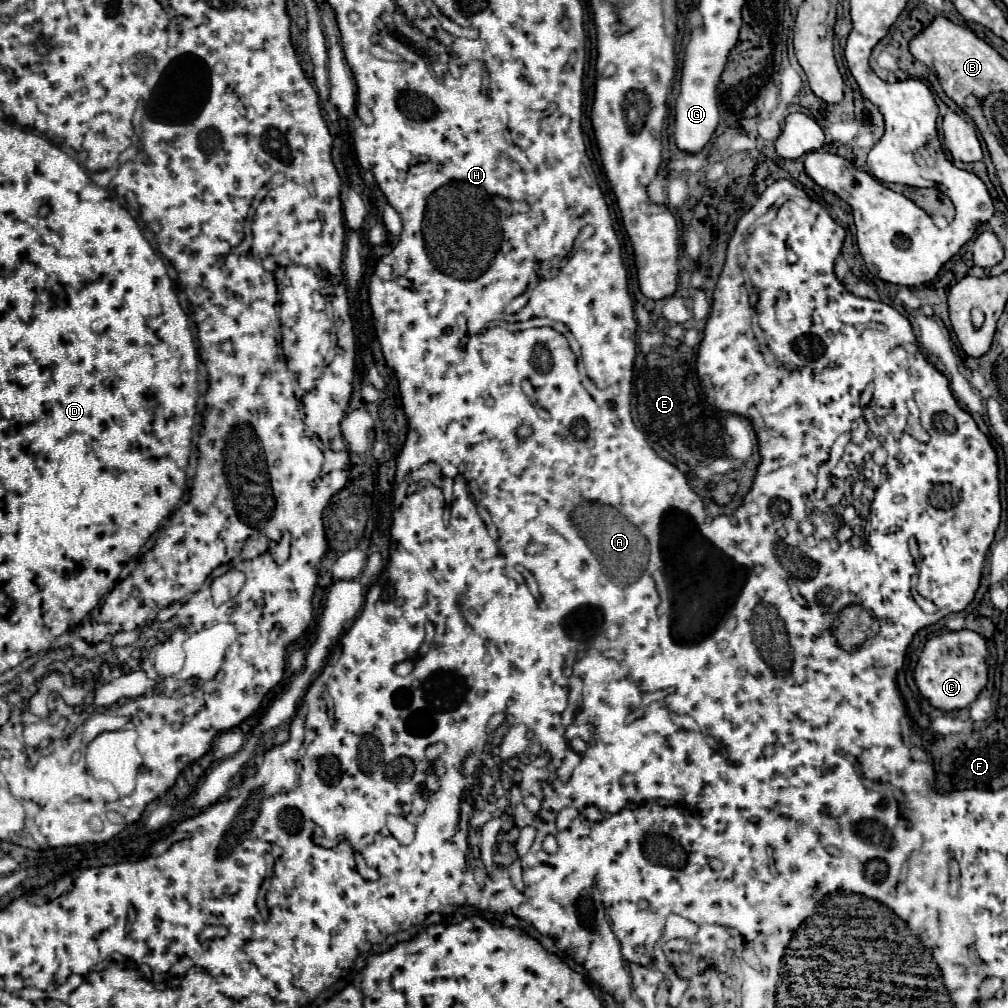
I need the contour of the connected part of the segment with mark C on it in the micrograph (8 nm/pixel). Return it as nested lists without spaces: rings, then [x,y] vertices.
[[[952,631],[930,639],[914,667],[914,681],[920,695],[940,711],[958,711],[968,707],[988,681],[986,655],[986,641],[974,631]]]

